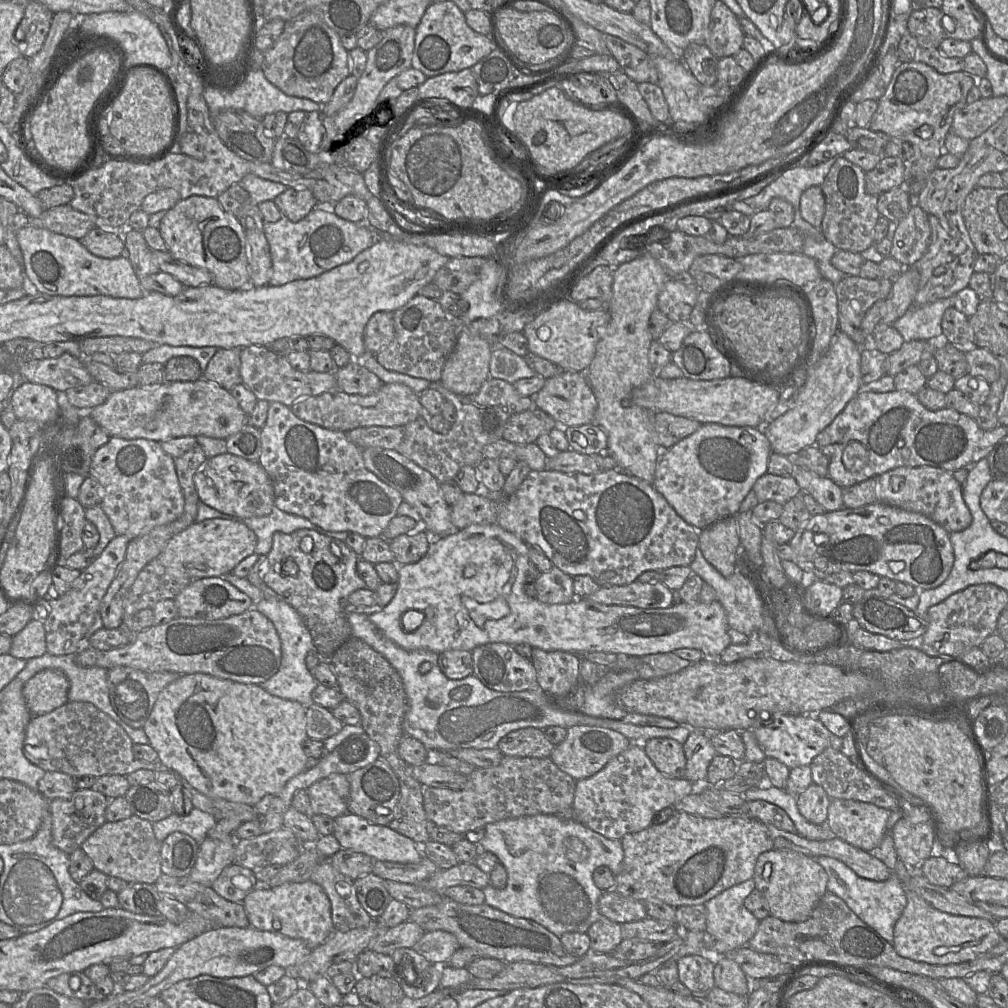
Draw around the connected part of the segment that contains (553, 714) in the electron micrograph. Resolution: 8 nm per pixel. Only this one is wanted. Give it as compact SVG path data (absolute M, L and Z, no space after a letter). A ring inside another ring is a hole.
M350 613L347 620L351 627L351 636L359 638L370 645L375 651L384 656L400 675L408 698L408 711L403 721L403 731L420 741L430 752L452 752L459 749L493 749L498 747L499 741L510 732L532 727L545 729L549 726L570 728L578 725L598 726L612 729L623 734L631 744L642 744L652 738L672 738L684 744L692 732L687 726L679 725L675 728L662 728L657 726L638 726L622 720L592 717L577 711L566 710L558 706L551 696L539 687L519 692L500 692L486 687L476 676L469 675L460 680L447 678L439 668L438 654L429 650L420 649L408 651L391 640L387 639L380 630L370 621L369 615ZM423 662L431 664L431 669L426 674L419 673L419 666Z

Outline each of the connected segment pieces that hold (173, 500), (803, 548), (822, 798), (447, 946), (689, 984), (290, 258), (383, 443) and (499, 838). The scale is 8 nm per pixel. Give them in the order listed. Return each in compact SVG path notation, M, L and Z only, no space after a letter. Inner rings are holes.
M111 437L95 452L89 476L99 483L100 506L115 535L134 539L175 521L184 511L185 500L176 474L175 459L166 454L157 441Z
M883 501L811 516L796 530L789 544L793 550L792 561L806 573L808 584L840 571L868 571L925 590L940 586L954 564L948 531L920 513ZM819 533L827 535L825 544L815 544L815 535Z
M814 782L797 796L799 812L813 824L826 824L830 802L825 790Z
M447 931L426 932L412 947L431 964L445 965L450 957L460 948L456 937Z
M687 955L676 961L678 980L694 996L706 996L715 985L714 962L702 955Z
M319 203L298 222L292 222L284 216L274 223L264 222L264 234L272 260L272 276L269 282L272 286L319 276L352 261L360 252L381 238L381 233L366 223L354 223L340 218L330 207L323 207Z
M360 427L345 433L361 449L379 447L397 450L404 438L403 427Z
M539 814L534 816L523 816L514 819L506 819L487 824L484 827L484 830L485 836L479 844L480 851L491 852L495 854L507 871L507 884L505 888L497 889L492 885L488 885L482 890L485 894L485 903L487 905L501 910L502 912L505 912L511 916L529 919L537 922L558 937L561 937L564 933L567 932L587 933L590 926L601 917L603 917L600 915L598 910L598 902L603 891L595 885L593 881L593 873L600 866L606 866L615 876L621 872L624 860L624 851L621 840L606 838L582 825L576 820L572 818L565 818L560 815Z

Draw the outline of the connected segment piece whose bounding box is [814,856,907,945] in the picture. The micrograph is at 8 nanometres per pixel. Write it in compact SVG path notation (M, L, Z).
M828 856L814 859L828 875L827 891L839 896L862 921L893 945L894 926L907 905L905 890L900 881L894 875L885 881L869 880L858 876L838 859Z

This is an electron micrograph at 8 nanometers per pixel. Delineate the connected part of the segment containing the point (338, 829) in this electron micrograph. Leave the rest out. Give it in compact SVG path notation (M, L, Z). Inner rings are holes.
M350 812L334 819L333 835L341 848L366 854L377 861L415 864L424 857L421 848L410 838L399 834L388 826L374 825Z

